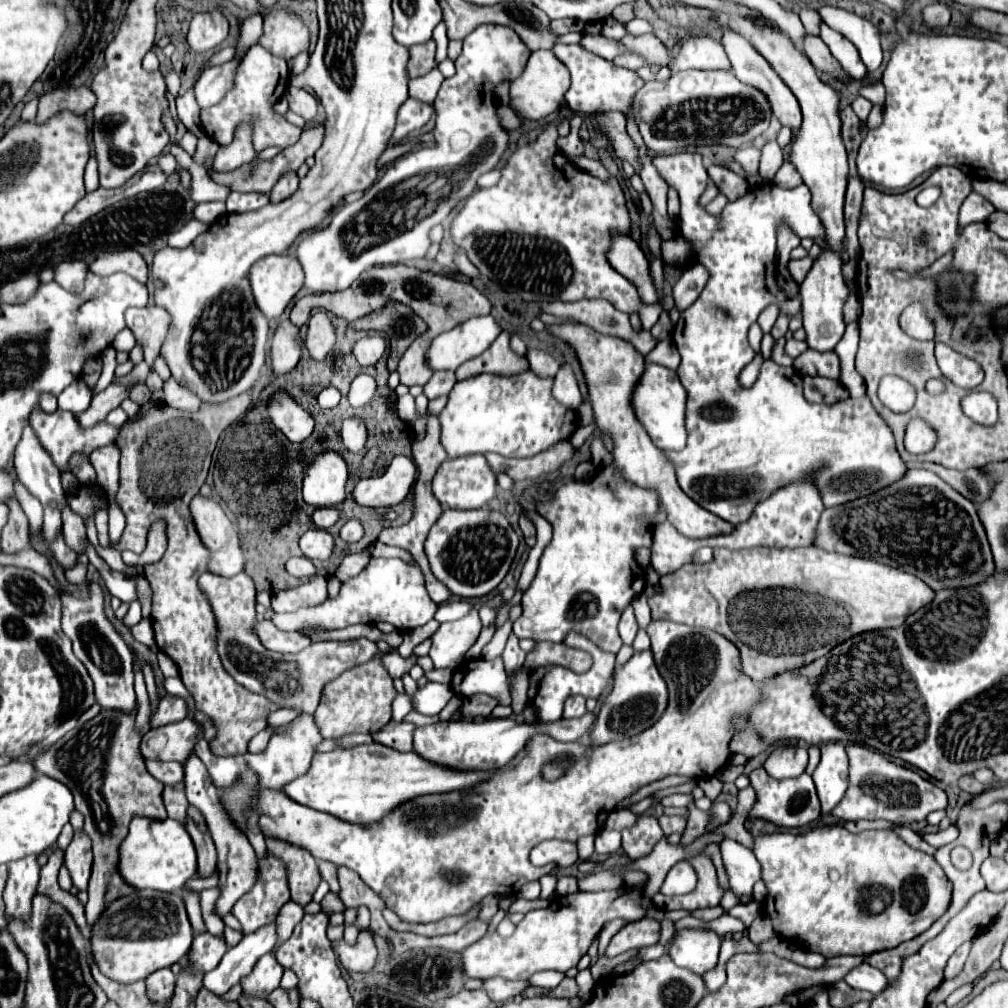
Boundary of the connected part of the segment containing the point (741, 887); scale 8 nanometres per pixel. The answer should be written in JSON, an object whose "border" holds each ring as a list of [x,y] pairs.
{"border":[[[733,839],[719,843],[719,849],[729,875],[731,891],[737,895],[751,895],[755,881],[761,879],[761,865],[753,851]]]}

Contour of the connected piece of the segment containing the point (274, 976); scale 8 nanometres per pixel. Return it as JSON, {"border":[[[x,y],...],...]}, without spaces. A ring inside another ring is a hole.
{"border":[[[273,953],[263,955],[255,963],[255,969],[247,977],[243,977],[241,981],[243,993],[265,999],[273,989],[279,987],[281,975],[283,975],[283,967],[275,961],[275,955]]]}

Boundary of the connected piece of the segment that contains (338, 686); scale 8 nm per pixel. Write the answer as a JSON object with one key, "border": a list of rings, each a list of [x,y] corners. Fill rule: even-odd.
{"border":[[[379,661],[343,671],[323,687],[321,703],[315,711],[315,723],[325,739],[343,737],[349,733],[375,733],[391,721],[391,701],[395,697],[391,675]]]}

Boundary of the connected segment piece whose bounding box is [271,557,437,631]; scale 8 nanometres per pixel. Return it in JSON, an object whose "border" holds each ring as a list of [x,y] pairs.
{"border":[[[371,557],[369,565],[359,575],[343,581],[341,591],[339,591],[337,597],[329,597],[319,605],[301,607],[299,611],[293,611],[293,613],[275,613],[271,621],[283,631],[297,631],[301,627],[321,627],[325,631],[331,631],[331,629],[343,629],[343,627],[349,627],[349,625],[355,625],[355,623],[375,625],[379,621],[387,621],[399,631],[411,631],[411,629],[421,627],[427,621],[431,621],[435,611],[437,611],[437,603],[431,601],[431,597],[429,597],[429,593],[425,589],[423,571],[419,569],[419,565],[415,561],[407,563],[407,561],[397,559],[397,557]]]}

